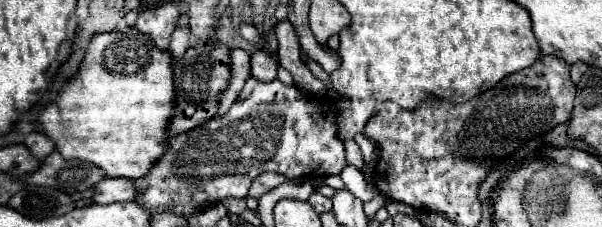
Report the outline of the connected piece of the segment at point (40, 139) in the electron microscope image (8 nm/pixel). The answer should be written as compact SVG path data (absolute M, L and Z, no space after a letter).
M32 131L28 137L26 137L26 143L24 143L30 151L32 151L32 155L36 157L36 159L44 159L44 157L48 157L52 151L54 151L54 143L46 137L46 135L42 135L42 133L38 133L38 131Z

